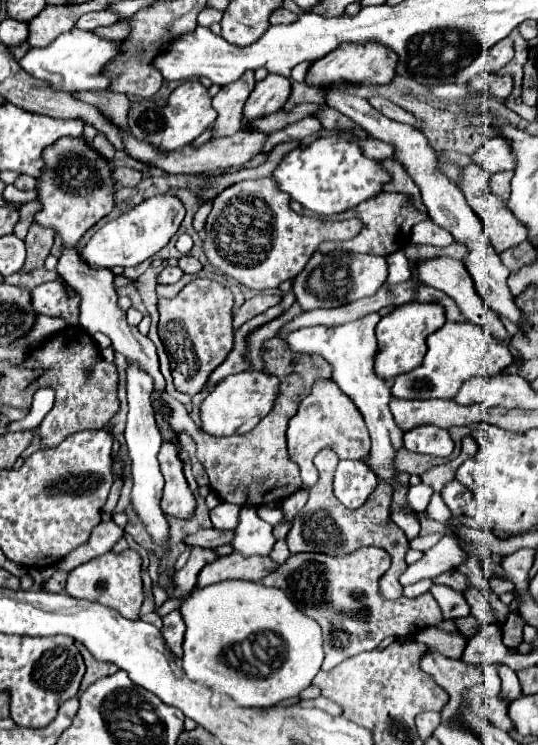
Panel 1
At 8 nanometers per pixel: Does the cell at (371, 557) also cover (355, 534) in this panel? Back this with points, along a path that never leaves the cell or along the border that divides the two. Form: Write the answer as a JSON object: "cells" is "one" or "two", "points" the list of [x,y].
{"cells":"two","points":[[321,553],[345,555],[365,546],[376,546],[386,550],[391,555],[391,565],[389,570],[379,580],[380,595],[382,596]]}

